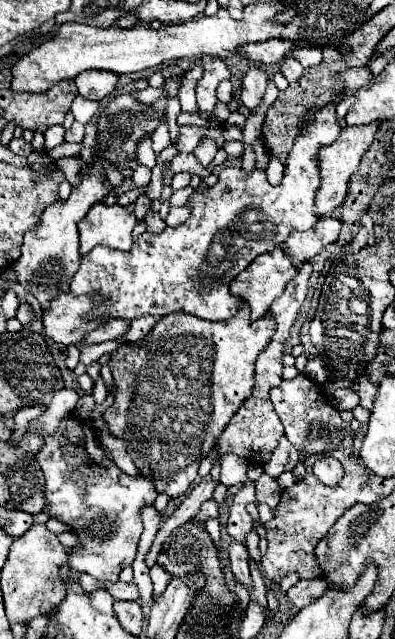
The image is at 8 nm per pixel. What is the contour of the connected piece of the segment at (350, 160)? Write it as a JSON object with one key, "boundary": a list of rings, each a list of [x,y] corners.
{"boundary":[[[371,122],[371,124],[361,124],[361,126],[345,126],[339,134],[339,138],[331,144],[319,150],[319,168],[321,168],[321,186],[317,192],[317,212],[323,216],[327,212],[331,212],[333,208],[337,208],[347,194],[347,182],[349,178],[357,172],[359,168],[359,160],[361,156],[367,152],[367,148],[371,146],[371,140],[375,136],[375,132],[379,130],[379,122]]]}

